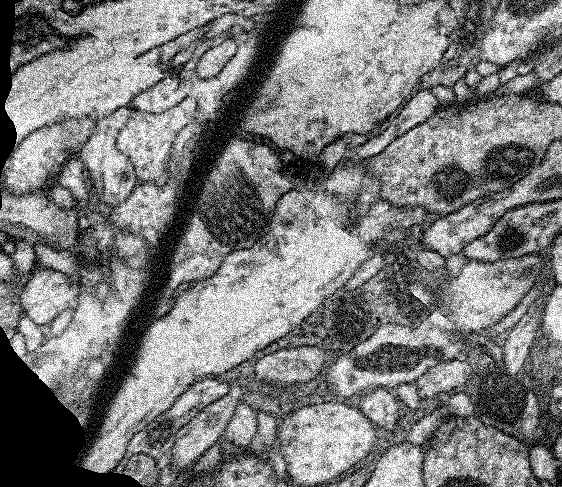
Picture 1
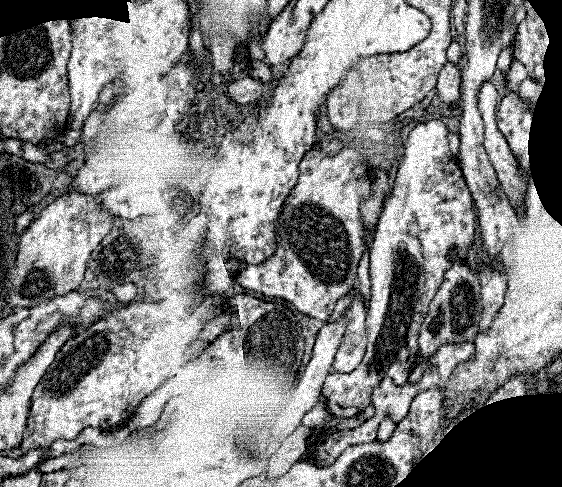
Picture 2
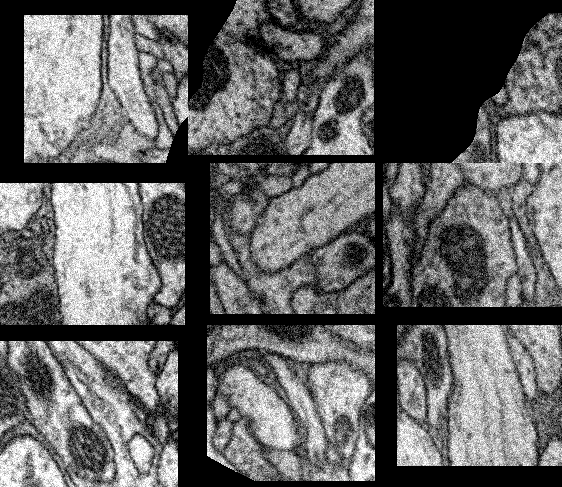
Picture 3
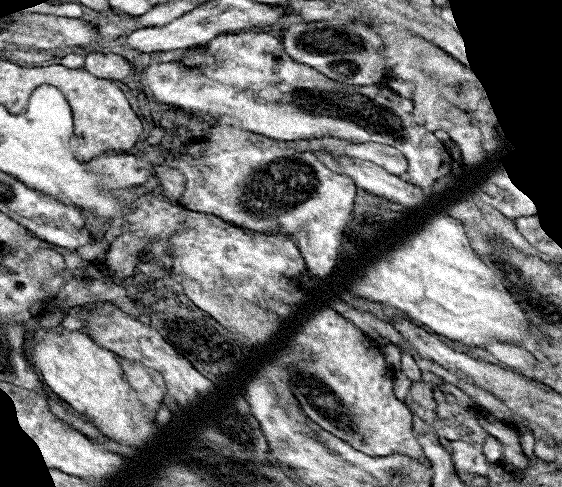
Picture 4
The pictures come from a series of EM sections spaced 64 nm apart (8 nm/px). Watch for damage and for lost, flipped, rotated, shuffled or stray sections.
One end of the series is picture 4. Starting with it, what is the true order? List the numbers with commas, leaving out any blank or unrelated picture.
4, 2, 1, 3

